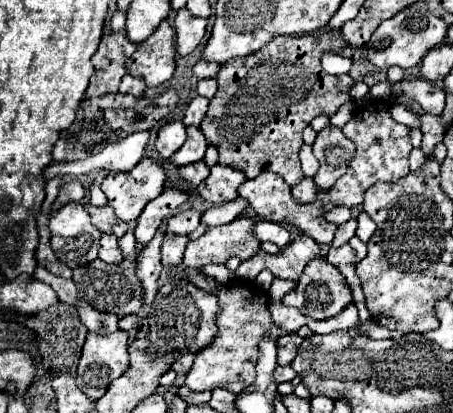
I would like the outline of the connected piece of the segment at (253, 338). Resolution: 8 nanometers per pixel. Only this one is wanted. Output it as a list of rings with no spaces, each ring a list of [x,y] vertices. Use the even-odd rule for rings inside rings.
[[[233,279],[227,285],[219,285],[217,293],[221,305],[221,313],[217,317],[219,335],[215,337],[215,343],[211,343],[209,347],[195,355],[195,363],[185,377],[185,387],[189,387],[191,391],[213,391],[217,387],[223,387],[229,389],[231,393],[241,393],[255,381],[259,339],[263,339],[263,335],[271,335],[271,339],[279,339],[283,335],[283,331],[275,327],[271,313],[267,309],[269,295],[263,289],[251,287],[257,285],[245,279]]]

